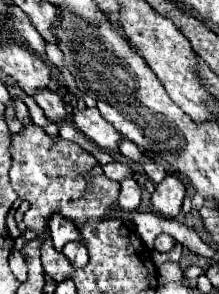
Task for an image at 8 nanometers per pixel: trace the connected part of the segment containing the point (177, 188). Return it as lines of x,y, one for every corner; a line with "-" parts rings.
168,175
162,183
156,185
156,191
152,193
152,209
158,215
174,219
182,209
184,197
186,197
184,183
178,177

